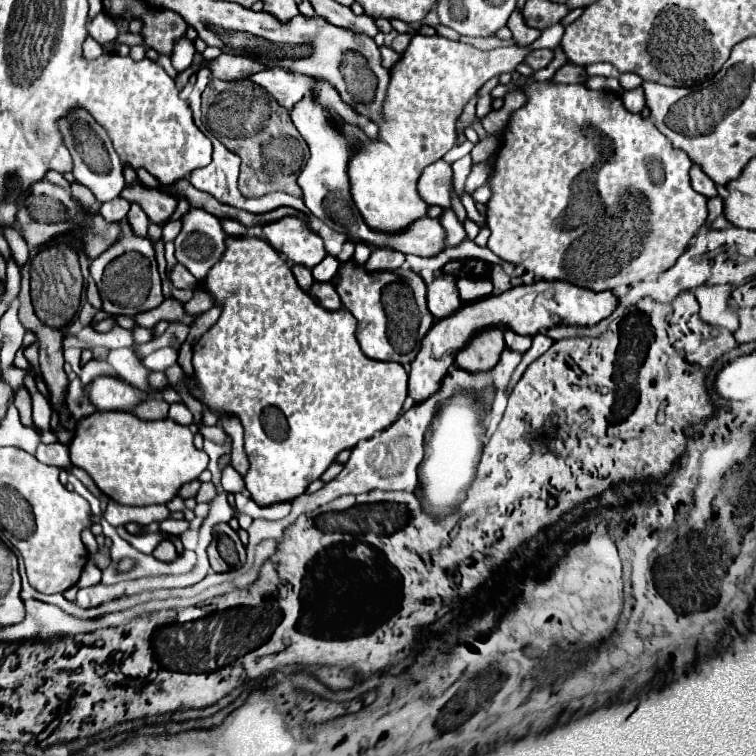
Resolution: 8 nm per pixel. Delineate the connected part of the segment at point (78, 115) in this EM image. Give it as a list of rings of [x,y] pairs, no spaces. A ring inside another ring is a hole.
[[[76,107],[76,109],[68,111],[66,117],[60,117],[60,121],[56,125],[58,125],[64,145],[68,147],[72,161],[74,161],[72,175],[76,177],[78,183],[86,185],[100,203],[106,203],[106,201],[120,197],[122,189],[126,187],[126,179],[122,175],[122,165],[118,161],[118,153],[114,151],[106,129],[102,125],[96,125],[94,121],[96,119],[86,109]]]

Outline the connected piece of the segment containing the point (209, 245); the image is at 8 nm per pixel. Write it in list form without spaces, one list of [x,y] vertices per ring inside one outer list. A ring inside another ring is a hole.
[[[190,209],[182,215],[182,231],[174,239],[176,259],[200,281],[210,271],[212,263],[224,253],[226,233],[220,227],[218,217]]]

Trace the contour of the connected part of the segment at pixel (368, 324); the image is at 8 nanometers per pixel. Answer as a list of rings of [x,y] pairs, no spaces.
[[[354,259],[344,261],[338,269],[336,291],[342,305],[356,317],[358,343],[370,359],[376,361],[398,361],[408,365],[420,349],[420,325],[422,311],[416,305],[412,289],[406,281],[392,271],[366,271],[364,265],[356,265]]]

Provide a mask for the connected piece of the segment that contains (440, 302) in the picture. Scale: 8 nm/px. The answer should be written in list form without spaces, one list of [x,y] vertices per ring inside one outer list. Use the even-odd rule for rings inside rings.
[[[444,273],[436,277],[432,283],[428,283],[428,309],[434,315],[434,319],[444,319],[460,307],[462,307],[462,301],[460,301],[454,275]]]

